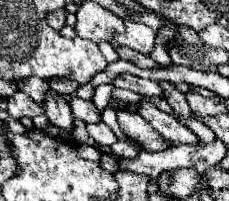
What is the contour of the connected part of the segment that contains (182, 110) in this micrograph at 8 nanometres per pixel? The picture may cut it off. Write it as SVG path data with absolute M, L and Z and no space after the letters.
M160 82L160 86L162 86L162 90L164 90L164 94L166 94L166 100L168 100L170 108L174 110L174 116L176 116L176 118L184 118L184 120L194 118L194 114L192 114L192 110L190 110L190 106L188 106L184 94L182 94L180 90L176 90L174 84L170 84L170 82Z

